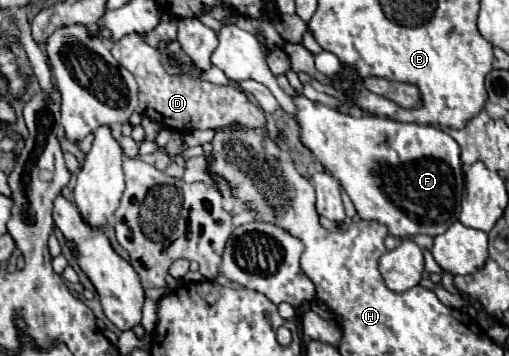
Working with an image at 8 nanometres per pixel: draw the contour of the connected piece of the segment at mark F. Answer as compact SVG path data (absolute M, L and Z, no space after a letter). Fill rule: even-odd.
M303 95L293 101L299 111L297 123L301 129L301 141L313 151L315 159L343 183L361 219L383 223L389 235L401 241L411 239L413 235L437 237L457 221L457 213L461 211L461 195L465 191L465 177L459 159L461 149L451 135L431 125L399 123L377 115L341 115L335 109L329 109L323 103L313 103Z

